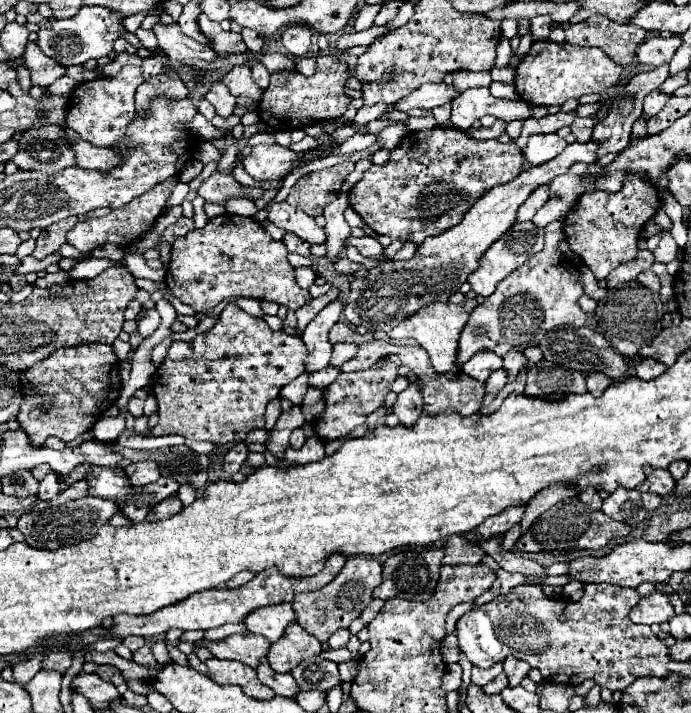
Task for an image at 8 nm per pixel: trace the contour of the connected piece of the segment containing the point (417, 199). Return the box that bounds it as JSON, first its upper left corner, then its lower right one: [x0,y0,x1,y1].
[350,128,522,246]

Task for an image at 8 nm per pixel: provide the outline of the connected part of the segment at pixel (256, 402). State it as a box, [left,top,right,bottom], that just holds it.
[152,304,308,444]

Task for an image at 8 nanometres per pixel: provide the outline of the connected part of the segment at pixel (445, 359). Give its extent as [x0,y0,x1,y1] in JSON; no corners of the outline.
[388,298,478,372]

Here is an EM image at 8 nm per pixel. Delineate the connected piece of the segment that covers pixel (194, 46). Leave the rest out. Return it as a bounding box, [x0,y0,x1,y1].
[156,24,216,60]

